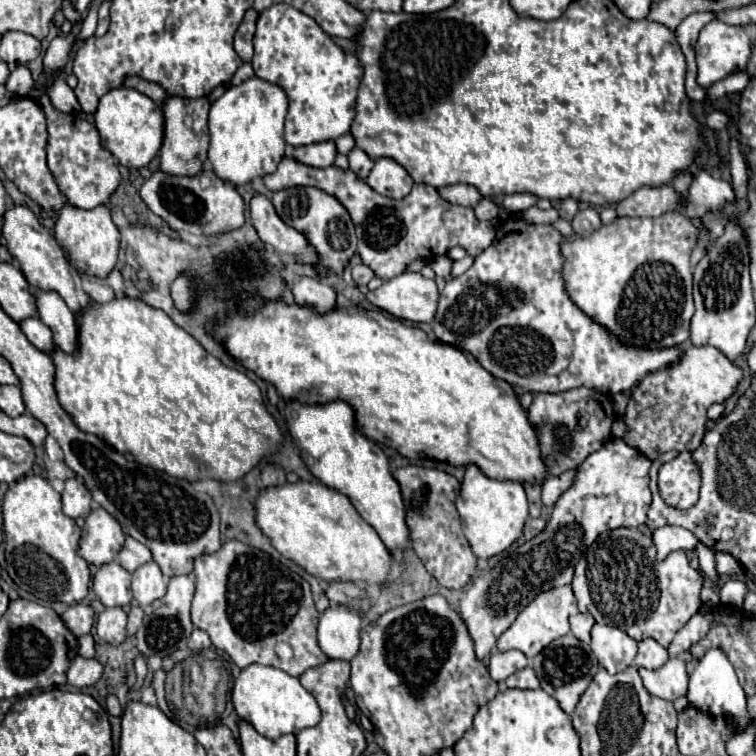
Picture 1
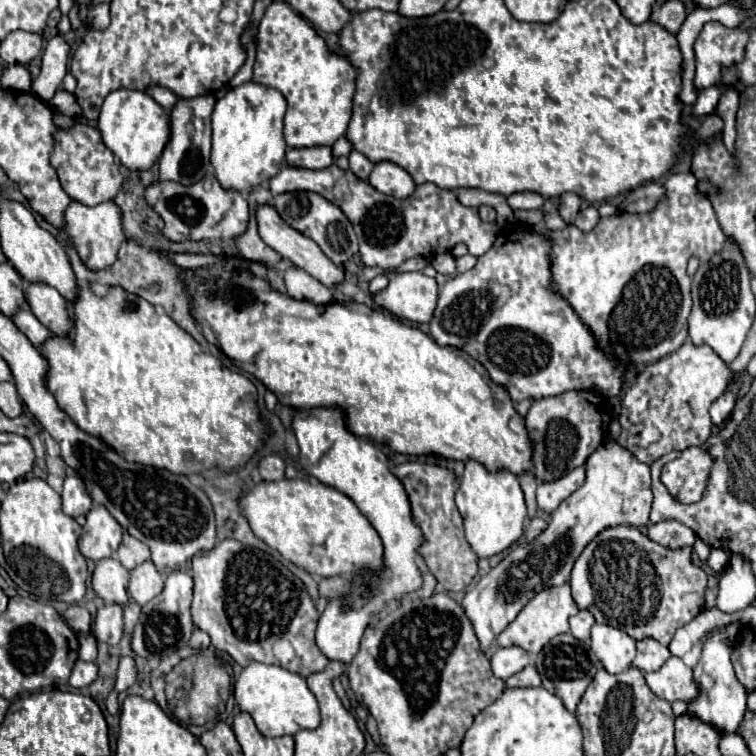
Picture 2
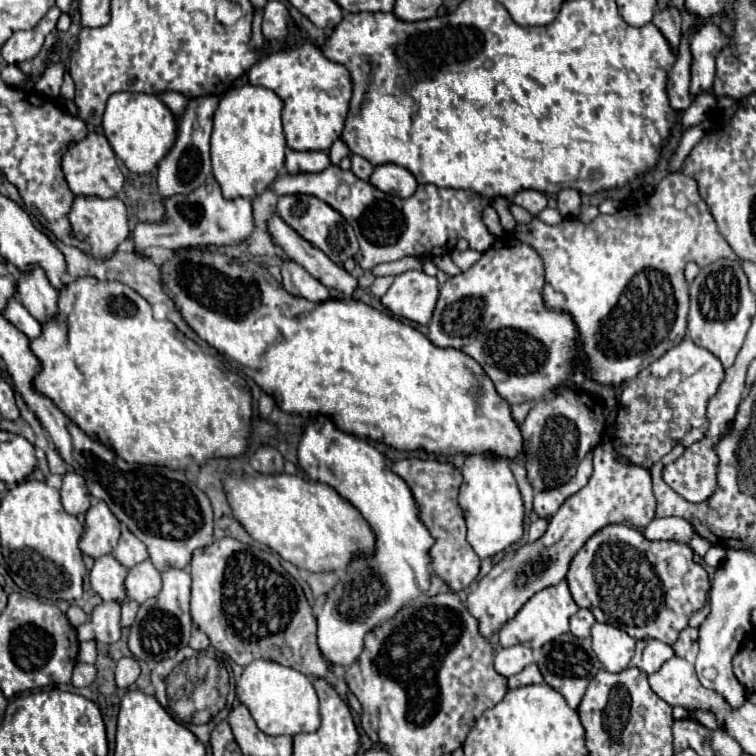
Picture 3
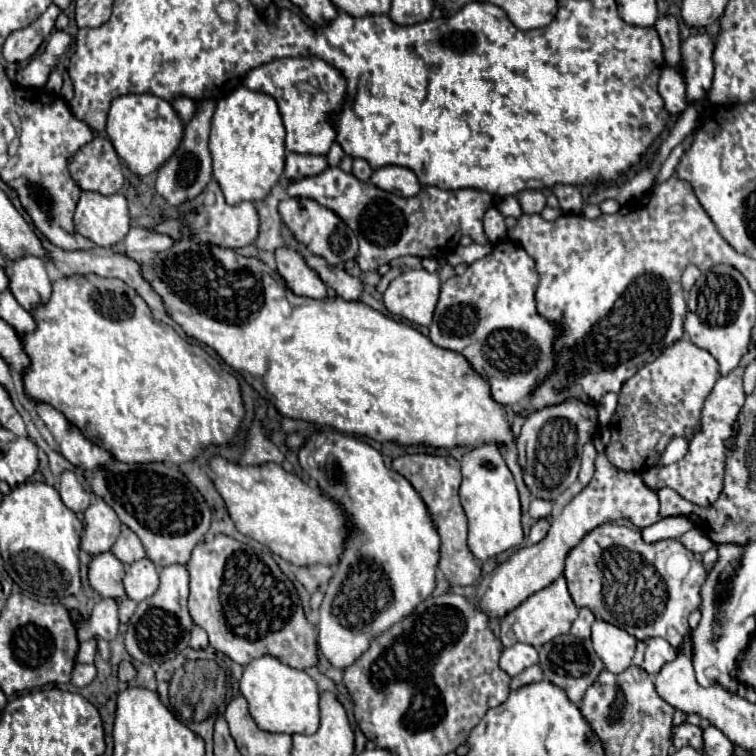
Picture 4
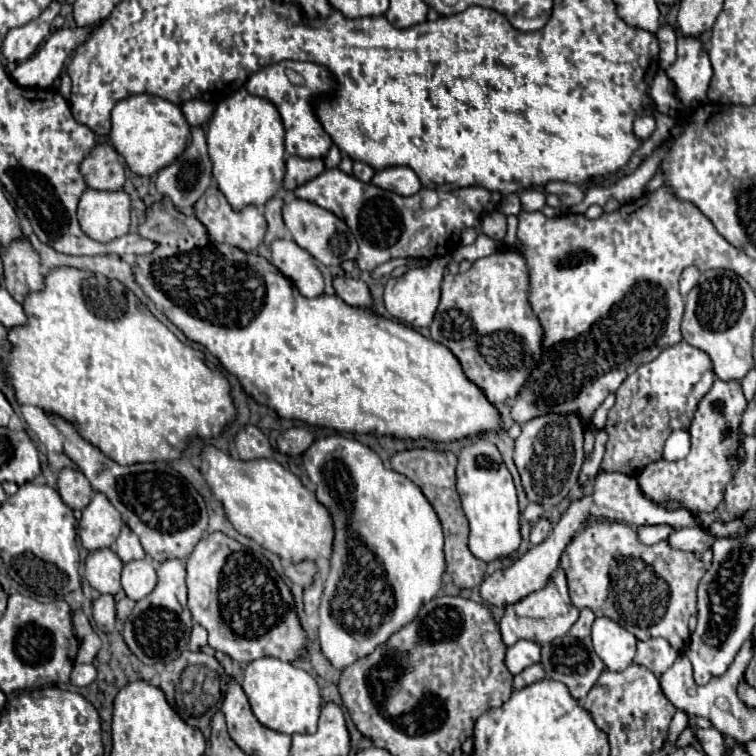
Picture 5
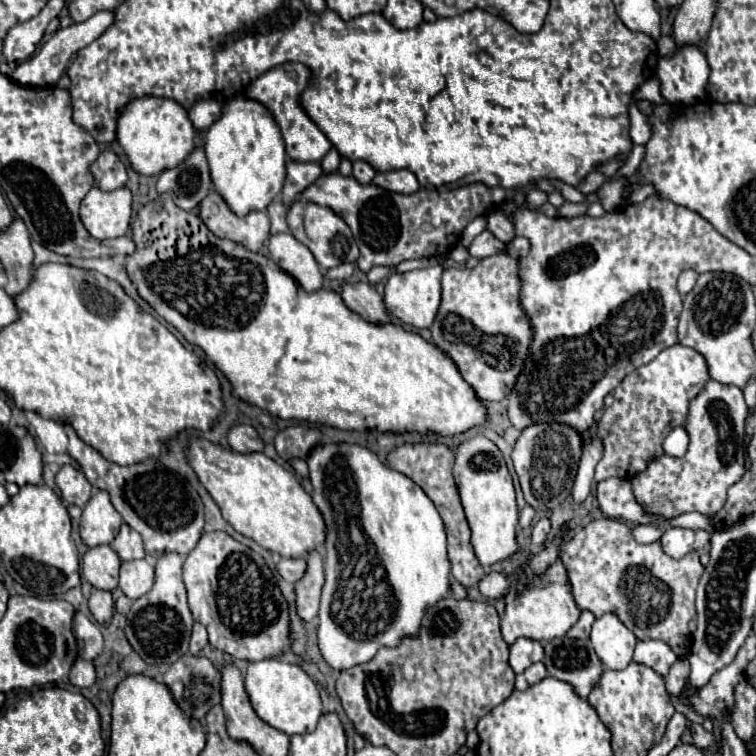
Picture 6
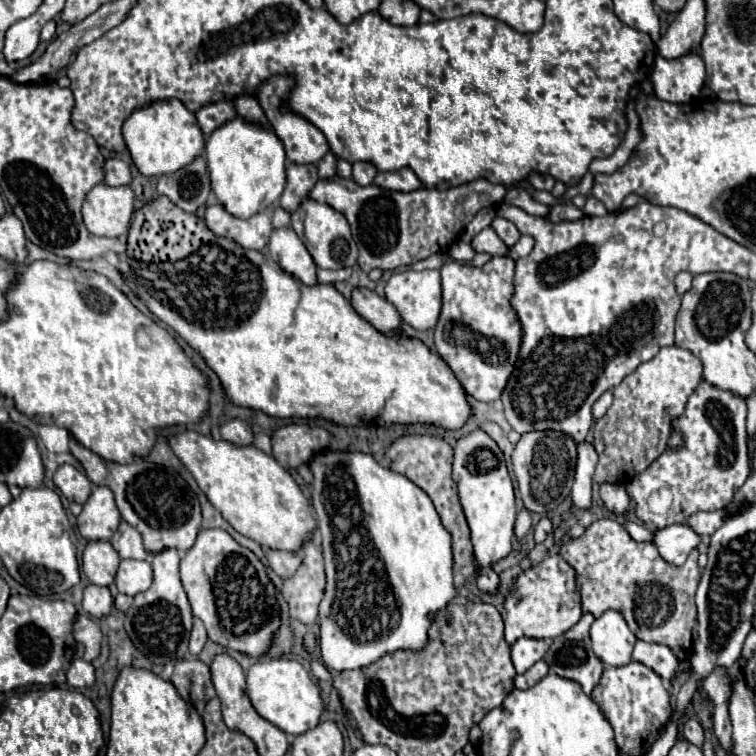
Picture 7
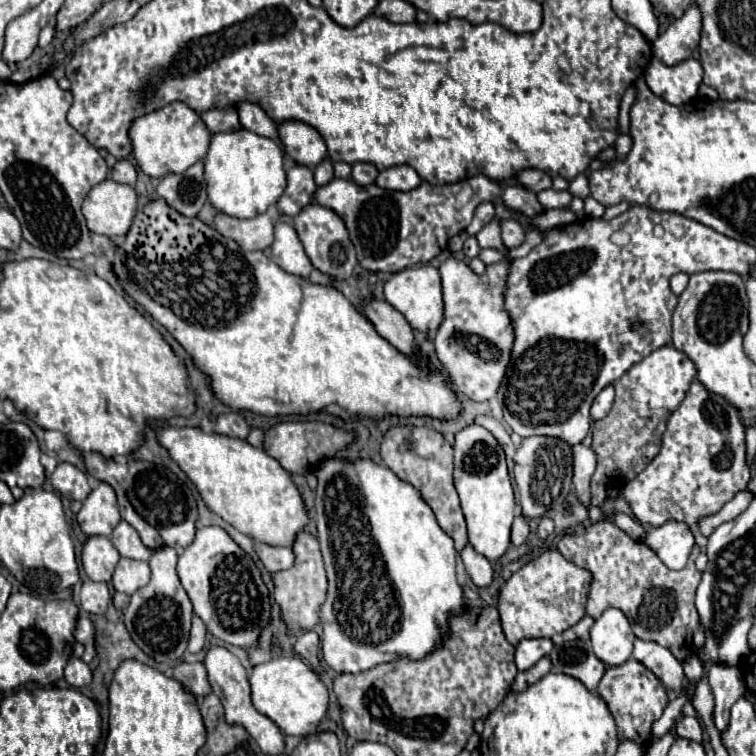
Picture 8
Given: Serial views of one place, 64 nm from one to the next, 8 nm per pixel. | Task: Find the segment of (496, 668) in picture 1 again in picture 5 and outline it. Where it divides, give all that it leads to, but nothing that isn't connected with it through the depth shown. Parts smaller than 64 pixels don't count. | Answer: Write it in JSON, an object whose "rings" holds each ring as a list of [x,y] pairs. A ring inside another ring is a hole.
{"rings":[[[518,640],[506,652],[506,666],[512,674],[520,674],[524,668],[540,662],[540,646],[532,640]]]}

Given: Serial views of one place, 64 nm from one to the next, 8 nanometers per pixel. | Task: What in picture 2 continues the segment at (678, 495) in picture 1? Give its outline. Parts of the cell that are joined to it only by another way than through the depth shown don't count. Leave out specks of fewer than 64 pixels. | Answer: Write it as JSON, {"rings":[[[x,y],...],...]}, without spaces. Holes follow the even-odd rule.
{"rings":[[[686,448],[676,460],[662,468],[662,482],[676,500],[684,504],[698,502],[706,492],[712,464],[714,460],[704,448]]]}

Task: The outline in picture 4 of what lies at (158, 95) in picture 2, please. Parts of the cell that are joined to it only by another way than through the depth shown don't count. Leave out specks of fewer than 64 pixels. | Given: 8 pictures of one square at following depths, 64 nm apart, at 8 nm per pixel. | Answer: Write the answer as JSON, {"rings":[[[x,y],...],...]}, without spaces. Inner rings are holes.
{"rings":[[[176,98],[176,100],[172,102],[172,106],[174,106],[174,110],[180,114],[182,122],[192,120],[192,116],[194,116],[196,110],[198,110],[198,104],[196,104],[194,100],[190,100],[190,98]]]}

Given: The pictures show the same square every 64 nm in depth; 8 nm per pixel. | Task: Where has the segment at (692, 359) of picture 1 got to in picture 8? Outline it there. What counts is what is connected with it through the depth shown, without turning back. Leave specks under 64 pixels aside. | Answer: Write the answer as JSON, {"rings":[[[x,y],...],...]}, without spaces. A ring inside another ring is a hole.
{"rings":[[[662,346],[614,382],[616,400],[612,410],[606,418],[592,424],[592,450],[598,456],[594,482],[608,488],[622,488],[652,462],[660,452],[666,422],[684,400],[694,378],[696,368],[692,360],[672,346]]]}

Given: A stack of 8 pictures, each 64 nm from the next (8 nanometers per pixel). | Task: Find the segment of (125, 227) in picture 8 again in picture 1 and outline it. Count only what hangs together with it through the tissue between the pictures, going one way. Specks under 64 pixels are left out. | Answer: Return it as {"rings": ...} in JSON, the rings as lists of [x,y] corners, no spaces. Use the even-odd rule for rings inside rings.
{"rings":[[[106,204],[96,206],[92,210],[82,210],[74,206],[64,206],[58,212],[56,226],[54,226],[54,236],[62,242],[62,246],[68,252],[68,258],[74,262],[74,266],[80,272],[104,278],[110,274],[110,270],[116,264],[118,258],[118,248],[120,248],[120,232],[112,220],[112,212]]]}

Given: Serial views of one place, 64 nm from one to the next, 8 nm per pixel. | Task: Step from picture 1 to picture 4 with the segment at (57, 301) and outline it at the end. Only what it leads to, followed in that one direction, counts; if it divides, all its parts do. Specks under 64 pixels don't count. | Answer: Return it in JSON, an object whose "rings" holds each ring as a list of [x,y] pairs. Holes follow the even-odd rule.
{"rings":[[[22,256],[10,260],[10,292],[18,304],[26,310],[32,310],[40,302],[46,302],[52,292],[52,282],[46,274],[44,260],[38,256]]]}

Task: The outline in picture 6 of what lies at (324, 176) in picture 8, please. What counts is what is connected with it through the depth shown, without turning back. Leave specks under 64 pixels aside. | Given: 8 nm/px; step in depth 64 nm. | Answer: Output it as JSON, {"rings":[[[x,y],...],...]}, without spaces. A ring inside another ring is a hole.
{"rings":[[[332,148],[332,150],[322,158],[322,162],[320,162],[324,174],[326,174],[326,172],[338,172],[338,164],[340,164],[340,154],[338,154],[336,148]]]}

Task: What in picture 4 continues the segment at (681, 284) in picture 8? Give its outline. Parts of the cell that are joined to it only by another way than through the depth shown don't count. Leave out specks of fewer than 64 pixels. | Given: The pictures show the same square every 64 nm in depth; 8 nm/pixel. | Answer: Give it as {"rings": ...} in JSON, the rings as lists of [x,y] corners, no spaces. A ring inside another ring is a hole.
{"rings":[[[688,266],[684,270],[684,274],[682,274],[682,290],[684,290],[684,294],[688,294],[688,290],[694,286],[698,276],[700,276],[700,270],[696,266]]]}

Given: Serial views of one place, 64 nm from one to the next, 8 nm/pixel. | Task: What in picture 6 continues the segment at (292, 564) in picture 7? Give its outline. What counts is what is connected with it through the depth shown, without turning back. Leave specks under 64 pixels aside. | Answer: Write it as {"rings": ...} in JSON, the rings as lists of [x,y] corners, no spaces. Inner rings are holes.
{"rings":[[[276,558],[276,570],[286,582],[296,582],[306,570],[304,558]]]}

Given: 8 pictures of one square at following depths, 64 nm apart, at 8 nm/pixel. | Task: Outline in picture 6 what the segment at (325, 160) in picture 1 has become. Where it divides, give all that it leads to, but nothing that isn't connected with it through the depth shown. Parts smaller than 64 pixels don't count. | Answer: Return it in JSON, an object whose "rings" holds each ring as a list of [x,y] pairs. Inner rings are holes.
{"rings":[[[290,160],[286,164],[286,170],[288,170],[288,178],[286,178],[284,192],[282,192],[282,202],[286,206],[292,204],[322,174],[322,168],[318,162],[304,162],[302,164],[302,162]]]}

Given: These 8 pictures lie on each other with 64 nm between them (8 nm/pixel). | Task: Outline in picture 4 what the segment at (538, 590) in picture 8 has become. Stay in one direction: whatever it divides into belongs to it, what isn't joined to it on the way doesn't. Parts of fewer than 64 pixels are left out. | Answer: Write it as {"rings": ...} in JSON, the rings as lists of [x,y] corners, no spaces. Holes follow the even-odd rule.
{"rings":[[[560,576],[558,580],[554,580],[550,586],[546,586],[544,590],[532,594],[530,598],[526,598],[520,606],[516,606],[514,610],[510,610],[502,622],[500,622],[500,640],[504,646],[512,646],[516,642],[526,642],[532,644],[534,648],[540,648],[542,644],[550,642],[552,638],[566,634],[572,626],[572,622],[578,616],[578,608],[572,602],[568,588],[566,588],[566,580],[564,576]]]}

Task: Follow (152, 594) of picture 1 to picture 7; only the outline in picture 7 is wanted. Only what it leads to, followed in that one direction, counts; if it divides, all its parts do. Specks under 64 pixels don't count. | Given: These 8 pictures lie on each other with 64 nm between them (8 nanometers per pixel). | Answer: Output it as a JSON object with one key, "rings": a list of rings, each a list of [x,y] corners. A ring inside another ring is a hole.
{"rings":[[[122,560],[114,580],[118,592],[136,596],[152,584],[152,566],[146,560]]]}

